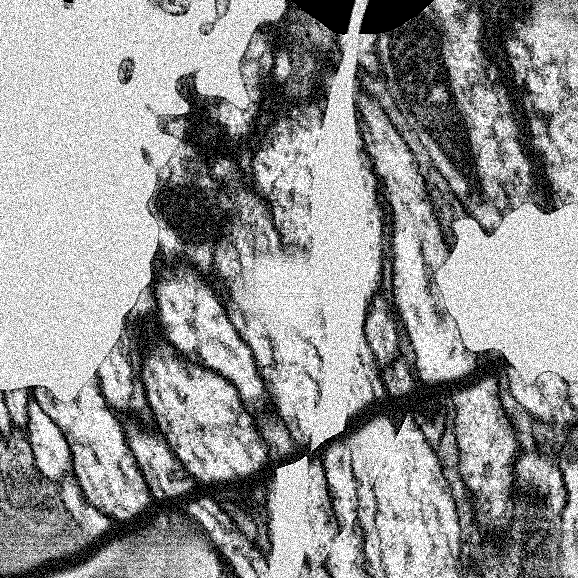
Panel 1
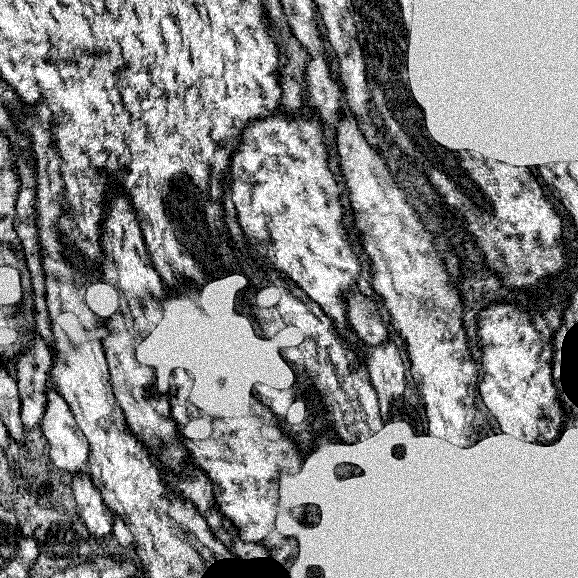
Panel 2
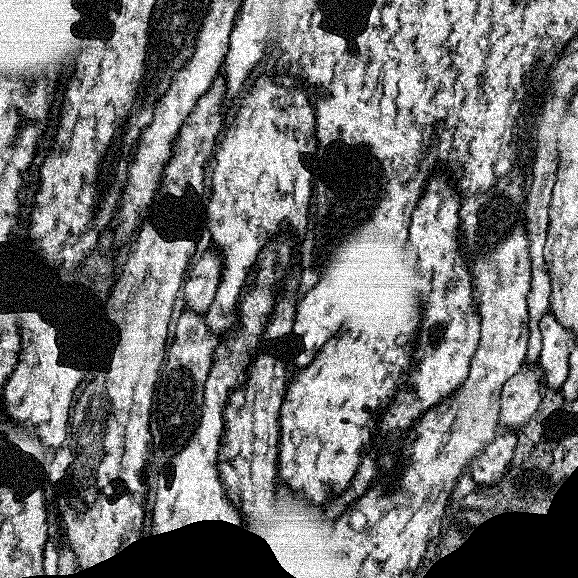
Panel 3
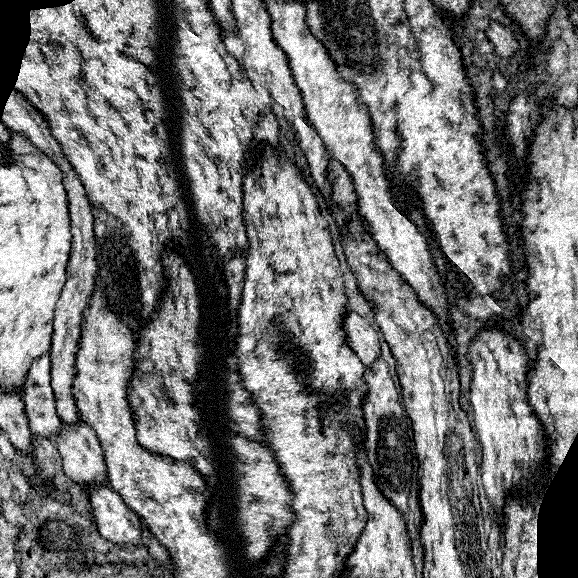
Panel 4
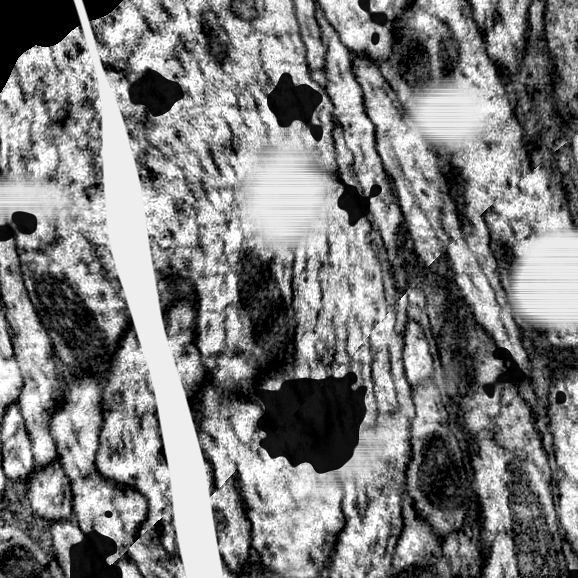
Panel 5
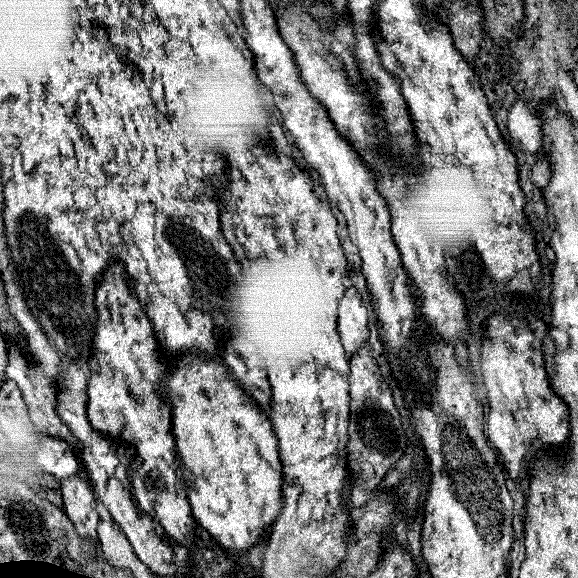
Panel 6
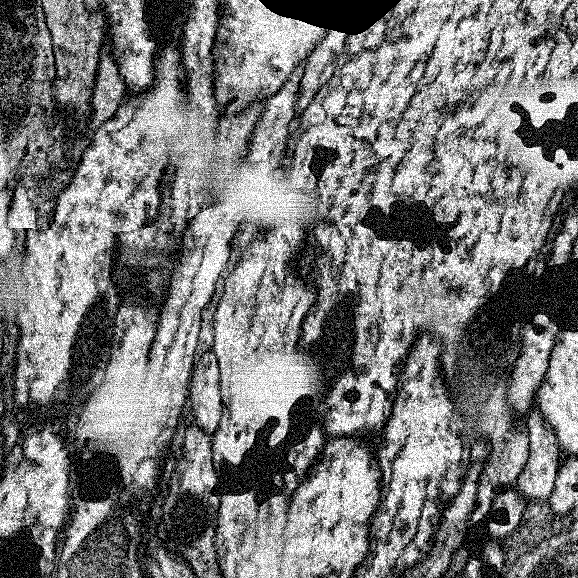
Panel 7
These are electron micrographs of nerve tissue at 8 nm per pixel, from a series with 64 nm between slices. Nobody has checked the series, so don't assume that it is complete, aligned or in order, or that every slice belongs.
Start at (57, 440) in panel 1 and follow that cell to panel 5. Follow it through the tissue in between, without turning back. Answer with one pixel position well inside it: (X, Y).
(51, 497)

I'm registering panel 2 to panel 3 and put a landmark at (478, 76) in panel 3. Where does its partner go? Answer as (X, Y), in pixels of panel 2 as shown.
(97, 128)

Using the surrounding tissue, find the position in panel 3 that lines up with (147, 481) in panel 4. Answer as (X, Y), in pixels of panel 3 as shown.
(458, 432)

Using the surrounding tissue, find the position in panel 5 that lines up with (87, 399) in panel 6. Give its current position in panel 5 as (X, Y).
(97, 445)

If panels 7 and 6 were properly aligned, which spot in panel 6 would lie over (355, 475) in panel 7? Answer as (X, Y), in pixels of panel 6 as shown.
(200, 418)

